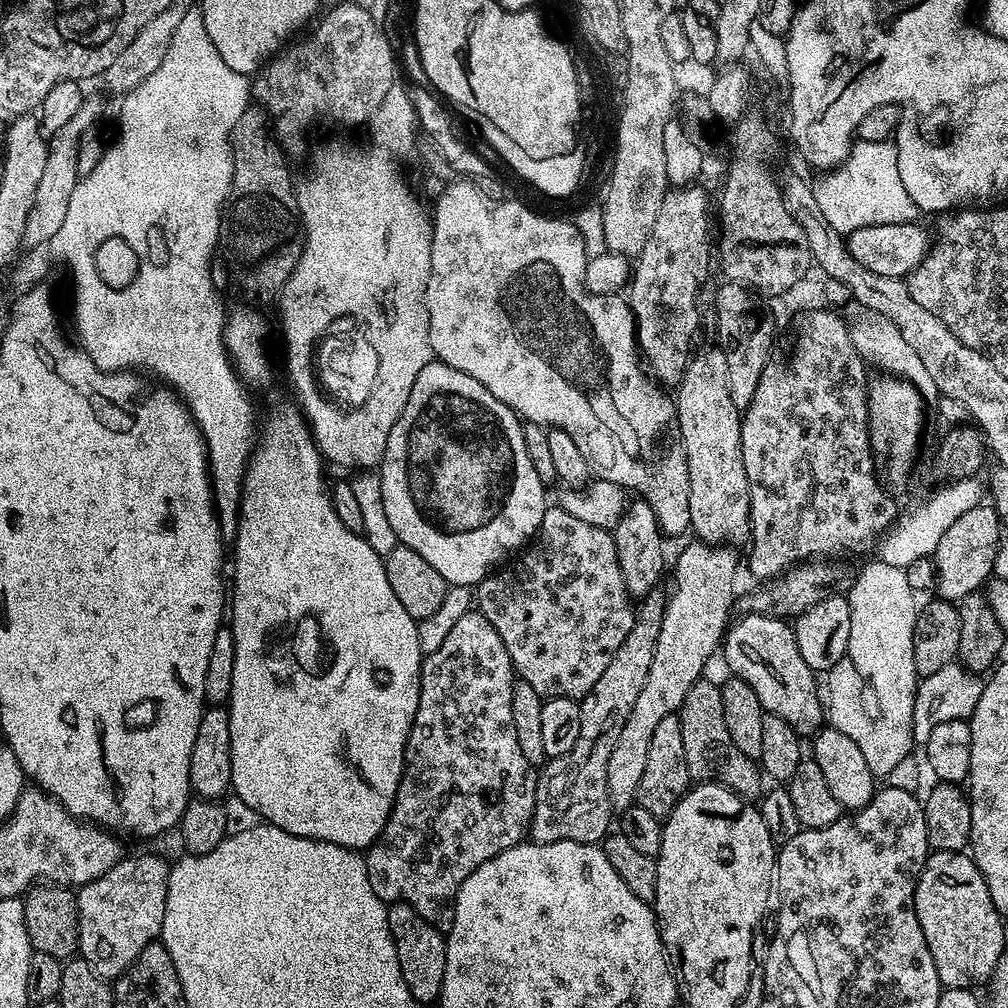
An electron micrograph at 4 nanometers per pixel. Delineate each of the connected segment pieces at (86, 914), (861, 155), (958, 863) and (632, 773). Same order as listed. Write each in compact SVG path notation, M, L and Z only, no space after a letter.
M125 855L106 874L78 888L79 955L100 976L121 976L142 954L142 950L159 937L166 914L169 861L160 856Z
M857 139L849 148L848 156L825 172L828 173L811 187L822 218L833 230L847 234L866 226L907 224L917 219L916 203L910 198L906 186L902 186L902 178L898 174L895 143Z
M929 851L920 876L916 879L914 906L918 914L918 922L922 926L922 934L926 938L926 946L934 958L934 970L938 970L941 985L944 988L970 989L975 989L976 984L983 985L998 966L998 958L1006 951L1005 921L994 906L994 902L990 902L990 890L986 890L986 882L978 866L972 861L971 855L967 851Z
M691 542L692 544L688 544L684 549L680 552L680 557L676 560L676 589L673 590L672 596L667 597L665 606L664 606L664 617L662 618L662 630L658 630L658 642L654 646L654 662L650 662L650 674L646 674L646 686L642 686L641 692L638 694L638 699L634 701L634 710L630 710L630 718L626 718L626 726L622 726L622 734L618 734L618 742L614 742L614 751L610 754L610 762L606 766L606 786L608 787L608 800L612 803L613 809L623 810L625 808L631 808L633 804L636 803L636 791L638 790L638 782L642 782L642 770L646 770L646 754L650 754L650 738L654 738L654 729L658 727L658 722L662 722L662 718L666 718L667 716L675 716L679 713L679 710L682 705L684 705L684 699L686 698L686 694L690 690L690 686L694 686L697 680L701 679L705 675L704 672L704 663L707 662L708 659L711 658L712 655L717 655L718 649L721 647L722 641L726 635L726 629L729 627L730 619L728 620L728 615L733 615L734 612L734 597L737 595L738 589L736 589L736 556L729 547L726 546L713 546L711 544L706 544L703 542Z

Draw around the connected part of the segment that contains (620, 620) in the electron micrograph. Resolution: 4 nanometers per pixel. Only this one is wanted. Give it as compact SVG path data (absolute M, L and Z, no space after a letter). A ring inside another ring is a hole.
M548 506L544 509L540 531L536 533L531 543L515 559L508 563L505 563L499 570L485 576L479 584L475 585L475 607L488 619L490 626L494 626L494 630L498 630L498 638L502 638L502 642L512 659L515 675L519 679L527 682L539 696L545 698L565 696L571 700L579 701L594 686L594 682L598 682L598 678L602 678L602 673L605 672L606 666L610 666L610 658L614 658L614 653L618 650L618 646L622 646L622 642L626 642L626 634L630 634L630 626L634 626L636 621L634 604L624 588L622 570L618 566L618 550L612 541L612 532L606 528L590 526L590 522L581 522L578 518L574 518L574 514L567 512L565 508Z

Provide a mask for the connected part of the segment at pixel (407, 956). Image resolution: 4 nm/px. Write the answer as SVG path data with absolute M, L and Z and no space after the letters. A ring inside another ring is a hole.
M403 902L388 904L388 921L390 934L394 938L394 950L398 950L398 966L402 970L402 978L406 978L406 990L414 994L414 998L422 1006L435 1005L440 998L442 978L446 974L446 936L440 932L414 906Z

